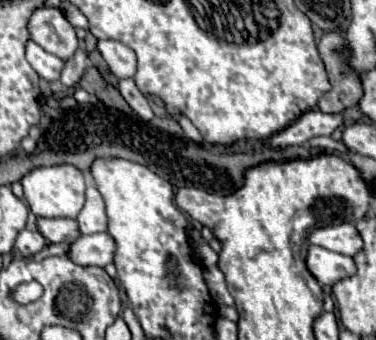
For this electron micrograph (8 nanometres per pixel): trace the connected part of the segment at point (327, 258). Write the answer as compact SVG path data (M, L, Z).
M310 246L308 250L308 270L324 286L332 286L338 280L344 280L356 272L356 264L350 256L326 250L322 246Z

